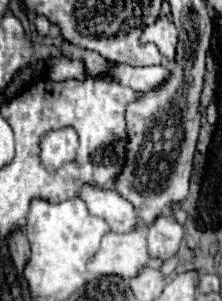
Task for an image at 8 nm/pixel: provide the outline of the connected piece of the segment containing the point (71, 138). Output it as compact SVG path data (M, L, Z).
M73 128L53 130L43 138L41 144L41 162L47 170L57 170L63 162L75 160L77 150L77 132Z

